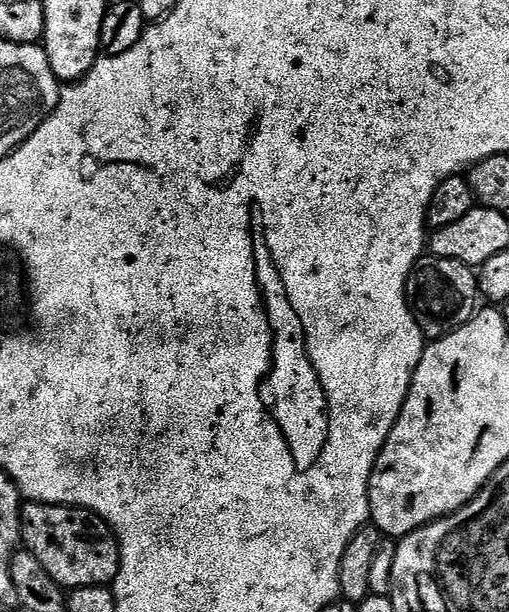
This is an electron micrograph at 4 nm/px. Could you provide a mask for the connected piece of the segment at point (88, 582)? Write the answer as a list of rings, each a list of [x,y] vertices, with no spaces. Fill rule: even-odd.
[[[26,501],[21,507],[20,541],[24,549],[30,550],[35,560],[47,568],[47,573],[66,588],[109,586],[123,570],[121,547],[117,544],[112,528],[100,516],[79,506],[49,506],[46,502]]]

